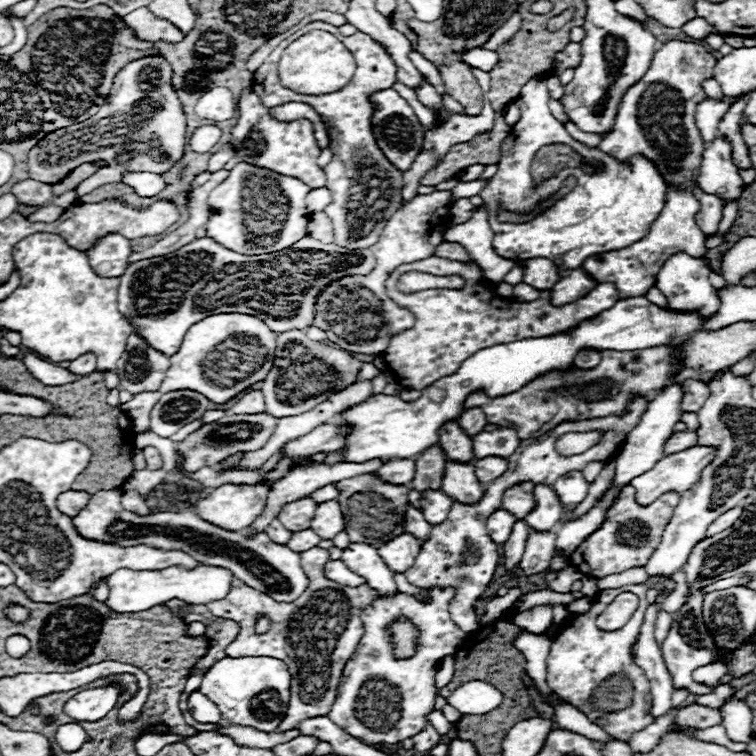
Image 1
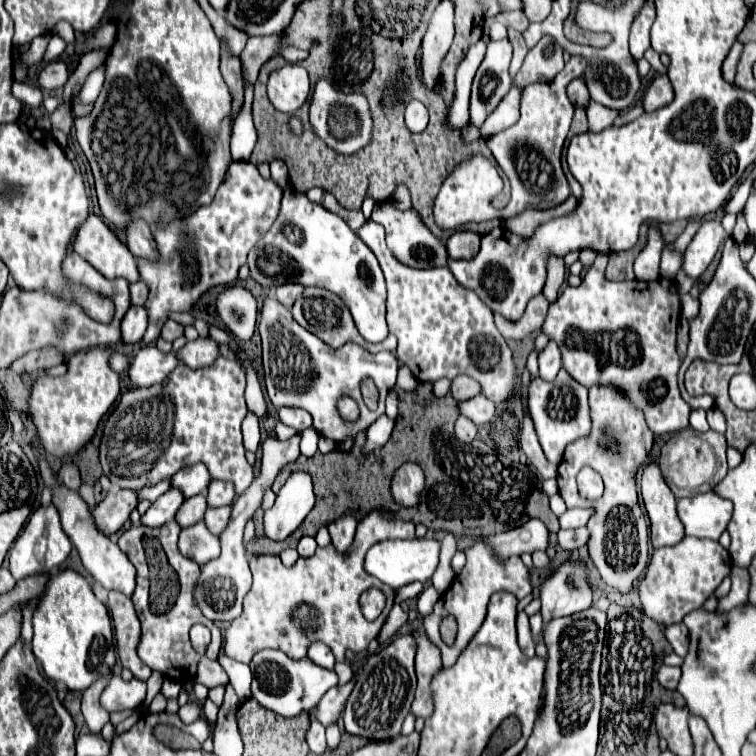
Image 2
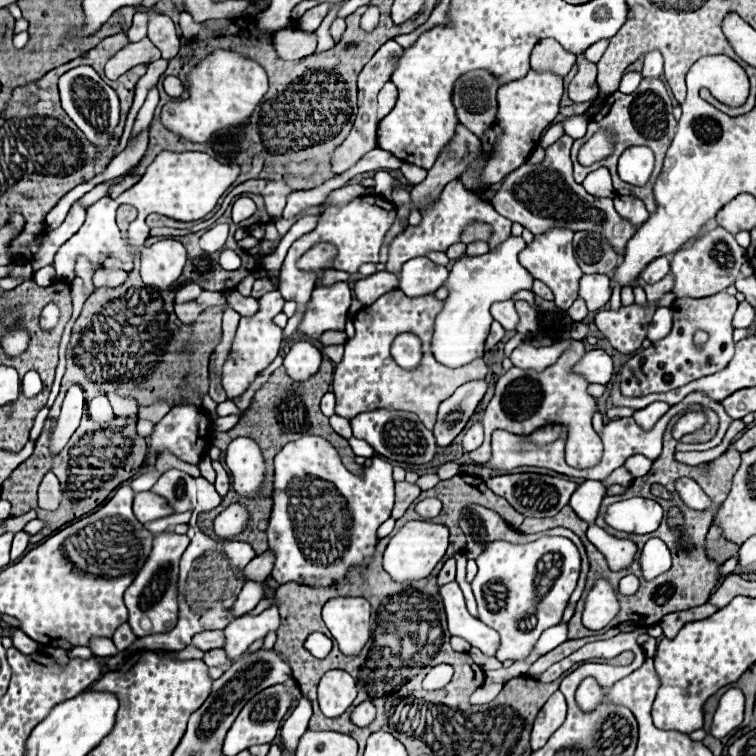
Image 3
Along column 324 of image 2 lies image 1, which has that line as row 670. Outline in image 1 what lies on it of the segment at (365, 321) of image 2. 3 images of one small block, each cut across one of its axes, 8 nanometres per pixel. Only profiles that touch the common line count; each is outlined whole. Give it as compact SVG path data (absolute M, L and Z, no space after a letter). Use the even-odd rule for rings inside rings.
M242 656L242 658L222 658L218 664L214 664L206 678L202 678L200 692L210 696L214 704L218 704L218 710L226 722L238 724L238 726L250 726L260 732L272 732L278 728L278 724L284 720L288 712L290 702L290 670L288 666L270 656ZM256 694L256 714L252 712L252 696Z

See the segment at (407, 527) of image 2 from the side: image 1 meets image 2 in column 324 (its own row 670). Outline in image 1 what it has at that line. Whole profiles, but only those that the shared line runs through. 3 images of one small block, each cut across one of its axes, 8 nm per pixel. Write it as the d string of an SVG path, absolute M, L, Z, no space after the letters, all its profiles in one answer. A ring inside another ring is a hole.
M650 576L644 584L630 584L610 590L600 590L592 598L592 608L582 616L568 616L562 624L556 638L552 638L550 654L546 658L548 666L548 684L554 692L560 692L566 700L570 700L578 710L582 710L594 724L604 728L610 736L622 736L622 740L630 740L630 736L644 726L652 724L652 694L650 684L644 670L632 660L630 652L634 642L638 640L640 628L644 624L646 612L646 592L654 588L658 592L670 594L676 588L676 582L668 576ZM622 592L632 592L640 598L636 614L628 620L620 630L600 630L594 620L604 612L604 608ZM608 680L616 680L616 686L602 686Z

